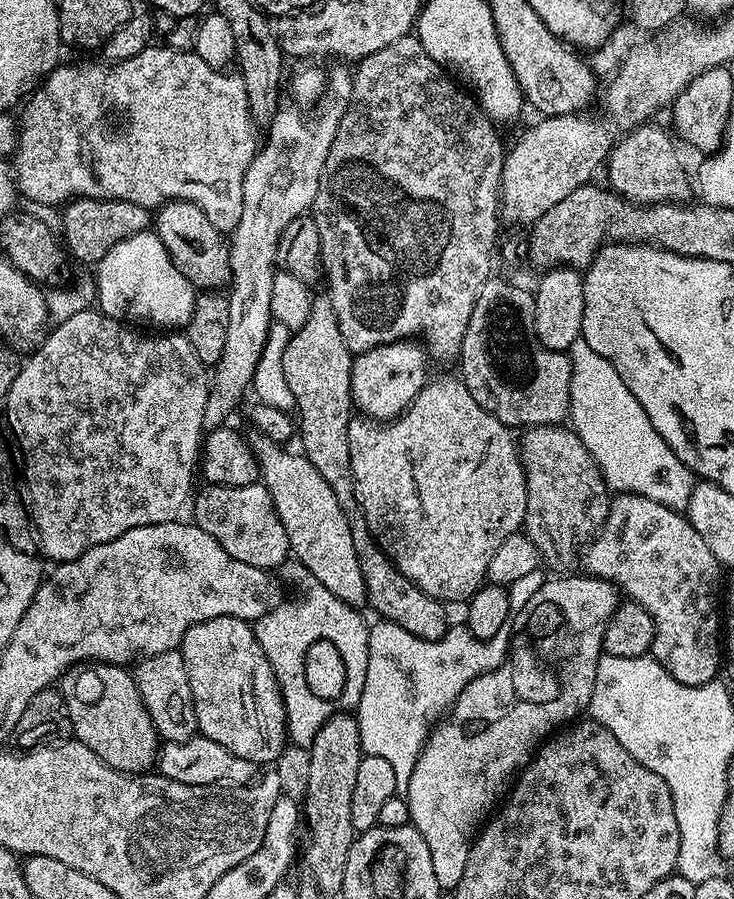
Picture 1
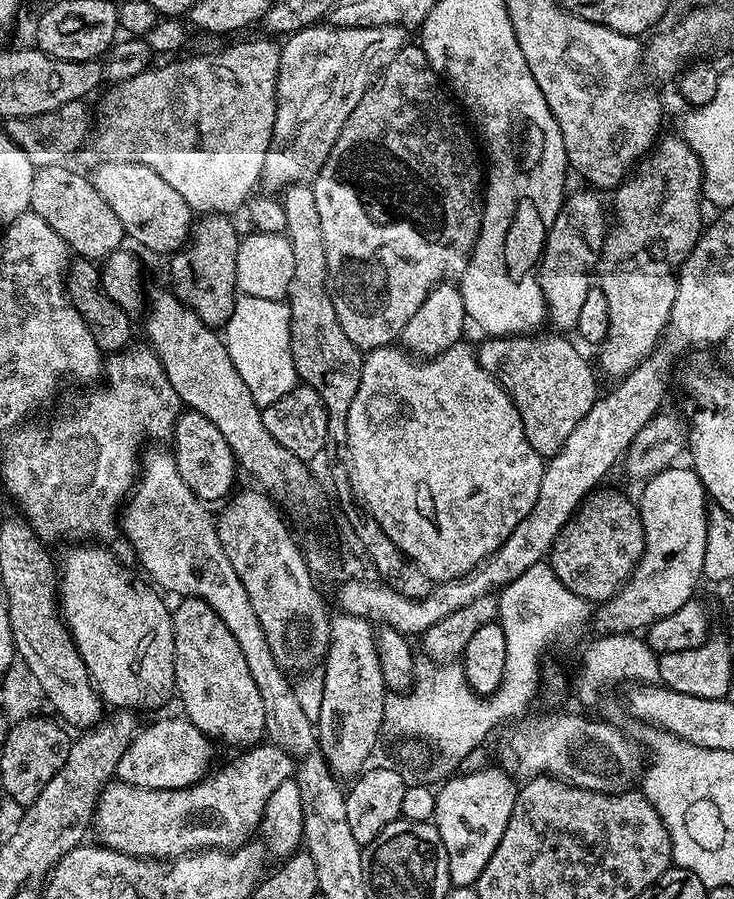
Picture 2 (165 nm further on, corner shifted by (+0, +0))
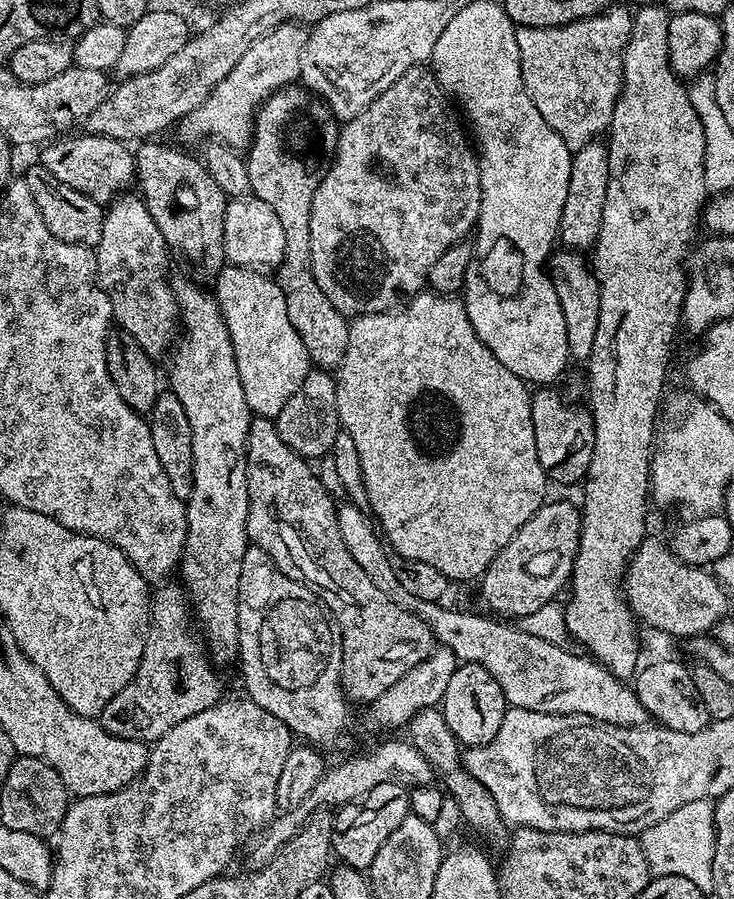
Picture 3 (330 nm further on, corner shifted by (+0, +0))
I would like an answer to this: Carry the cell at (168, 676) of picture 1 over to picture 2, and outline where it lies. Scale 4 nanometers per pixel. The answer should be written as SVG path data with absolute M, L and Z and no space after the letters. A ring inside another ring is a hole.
M84 542L69 548L72 549L65 554L64 561L58 564L60 615L101 700L116 710L137 710L156 708L173 699L176 690L174 630L172 612L164 605L165 597L147 583L135 584L131 574L116 561L115 554L104 549L107 547Z

